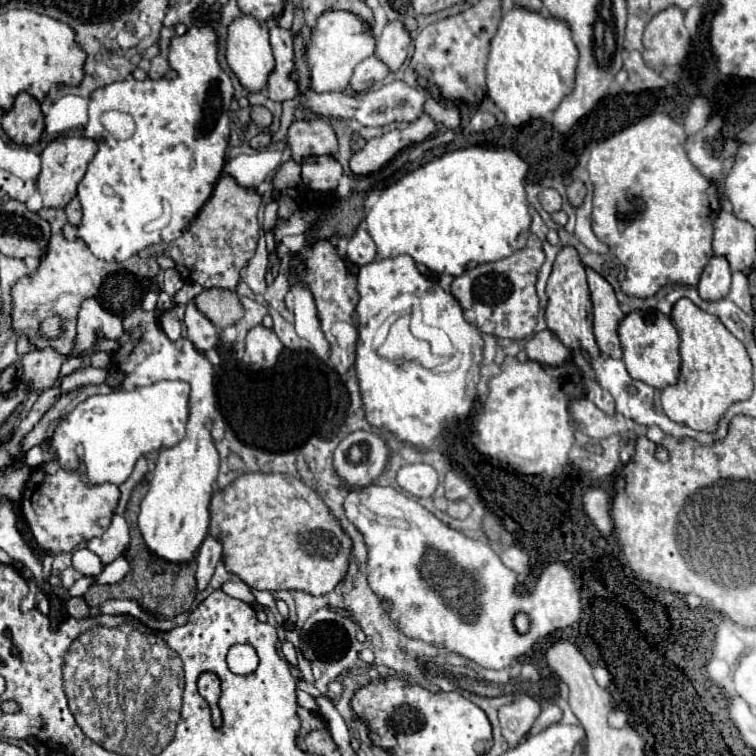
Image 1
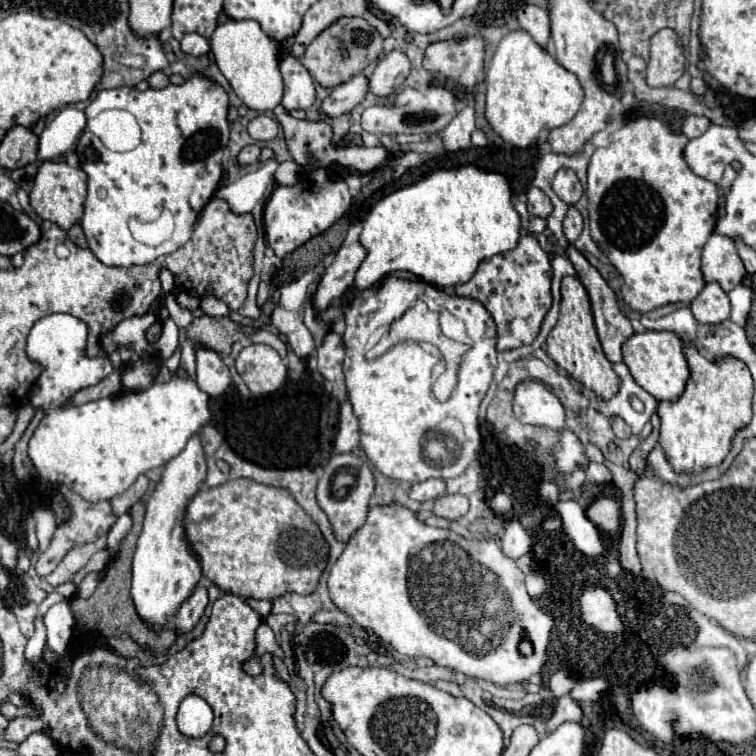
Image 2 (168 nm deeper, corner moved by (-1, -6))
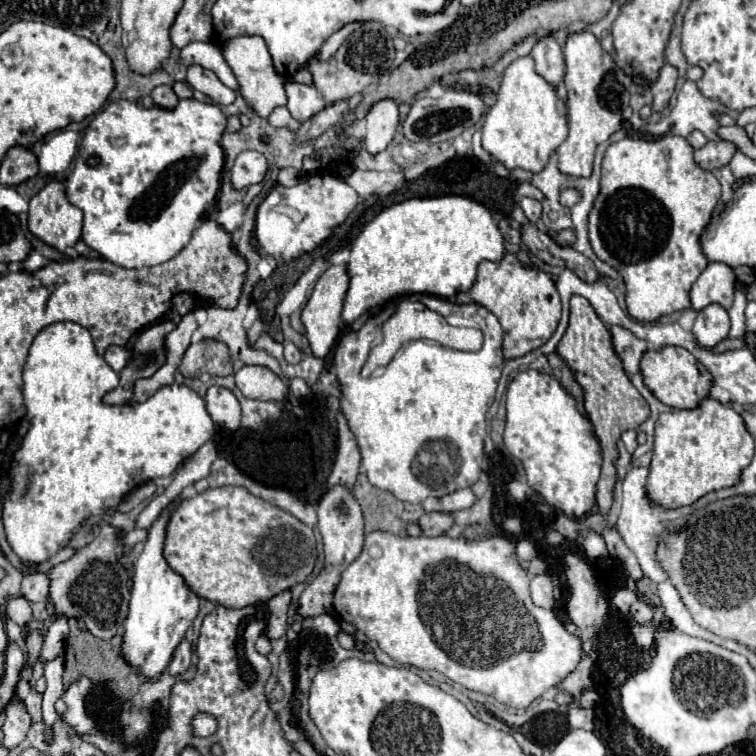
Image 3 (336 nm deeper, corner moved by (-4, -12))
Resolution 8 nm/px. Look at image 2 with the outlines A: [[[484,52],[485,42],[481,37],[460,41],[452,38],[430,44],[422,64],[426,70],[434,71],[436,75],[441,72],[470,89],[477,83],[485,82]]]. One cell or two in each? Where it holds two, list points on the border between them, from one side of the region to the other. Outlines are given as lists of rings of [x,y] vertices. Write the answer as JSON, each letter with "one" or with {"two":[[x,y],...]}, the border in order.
{"A":"one"}

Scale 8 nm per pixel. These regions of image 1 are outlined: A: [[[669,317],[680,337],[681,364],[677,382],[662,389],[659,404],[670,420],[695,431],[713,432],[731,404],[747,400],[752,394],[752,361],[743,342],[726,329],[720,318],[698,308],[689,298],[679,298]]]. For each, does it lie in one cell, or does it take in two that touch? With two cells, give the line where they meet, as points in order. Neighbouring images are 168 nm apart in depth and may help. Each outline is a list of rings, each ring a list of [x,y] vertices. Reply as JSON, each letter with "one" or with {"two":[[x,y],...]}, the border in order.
{"A":"one"}

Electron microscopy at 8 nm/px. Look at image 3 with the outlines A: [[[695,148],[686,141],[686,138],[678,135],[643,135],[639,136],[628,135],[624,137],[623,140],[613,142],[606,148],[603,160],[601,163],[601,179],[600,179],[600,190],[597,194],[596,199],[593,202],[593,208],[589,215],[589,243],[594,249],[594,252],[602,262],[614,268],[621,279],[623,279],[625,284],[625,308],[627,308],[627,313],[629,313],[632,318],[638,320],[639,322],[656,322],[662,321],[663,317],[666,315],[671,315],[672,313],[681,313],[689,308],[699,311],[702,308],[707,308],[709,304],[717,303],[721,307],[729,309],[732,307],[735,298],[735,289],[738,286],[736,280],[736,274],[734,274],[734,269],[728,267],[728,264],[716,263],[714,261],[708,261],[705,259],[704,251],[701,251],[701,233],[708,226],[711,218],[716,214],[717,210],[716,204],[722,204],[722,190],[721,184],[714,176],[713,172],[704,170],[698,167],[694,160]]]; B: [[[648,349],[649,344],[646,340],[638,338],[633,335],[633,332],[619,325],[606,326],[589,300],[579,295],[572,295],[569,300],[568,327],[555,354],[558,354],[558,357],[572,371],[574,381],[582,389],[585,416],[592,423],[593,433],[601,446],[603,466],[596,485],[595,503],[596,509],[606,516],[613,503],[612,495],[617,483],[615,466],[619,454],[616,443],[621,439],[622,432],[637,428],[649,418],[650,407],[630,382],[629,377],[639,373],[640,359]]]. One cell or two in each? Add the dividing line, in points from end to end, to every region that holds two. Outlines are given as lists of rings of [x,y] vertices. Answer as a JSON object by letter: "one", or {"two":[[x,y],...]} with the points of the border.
{"A":{"two":[[708,261],[689,289],[688,298],[691,307]]},"B":{"two":[[609,327],[611,346],[621,362],[623,370],[628,375]]}}

